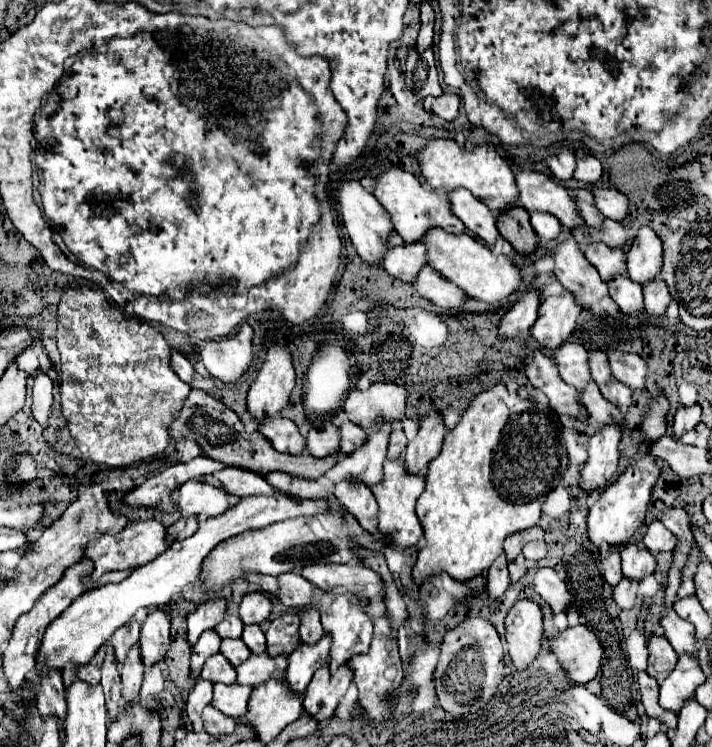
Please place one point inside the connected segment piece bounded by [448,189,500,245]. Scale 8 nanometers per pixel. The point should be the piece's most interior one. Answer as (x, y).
(472, 212)

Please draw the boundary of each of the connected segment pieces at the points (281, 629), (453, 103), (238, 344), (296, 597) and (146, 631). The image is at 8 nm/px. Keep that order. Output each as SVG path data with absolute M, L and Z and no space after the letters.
M298 615L276 617L266 631L266 653L268 655L290 655L298 647Z
M440 95L440 97L426 97L424 109L428 113L434 113L446 121L454 121L458 117L458 103L460 99L456 95Z
M244 323L230 339L202 343L200 359L206 365L208 373L226 385L236 383L252 363L252 337L252 327Z
M298 573L278 575L280 583L280 601L292 609L306 609L314 599L314 585Z
M164 611L148 613L140 631L140 657L146 667L164 659L170 649L170 619Z

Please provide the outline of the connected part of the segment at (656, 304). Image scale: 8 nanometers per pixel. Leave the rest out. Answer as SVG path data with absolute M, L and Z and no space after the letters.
M656 277L654 281L642 285L644 287L644 305L646 305L646 313L652 317L662 317L672 301L666 283Z

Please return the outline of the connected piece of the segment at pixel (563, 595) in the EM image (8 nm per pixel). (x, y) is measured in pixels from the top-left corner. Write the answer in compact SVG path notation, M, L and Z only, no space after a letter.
M550 567L538 569L534 585L536 585L536 593L550 605L552 613L562 613L570 609L570 603L572 603L570 591L554 569Z

